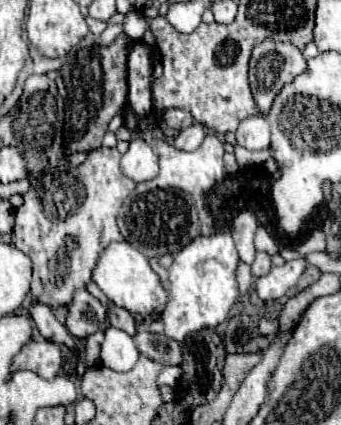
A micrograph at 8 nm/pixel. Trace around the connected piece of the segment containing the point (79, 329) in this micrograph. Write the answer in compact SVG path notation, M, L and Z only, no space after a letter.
M86 289L74 293L74 301L68 305L66 327L74 337L88 337L108 327L108 309Z

